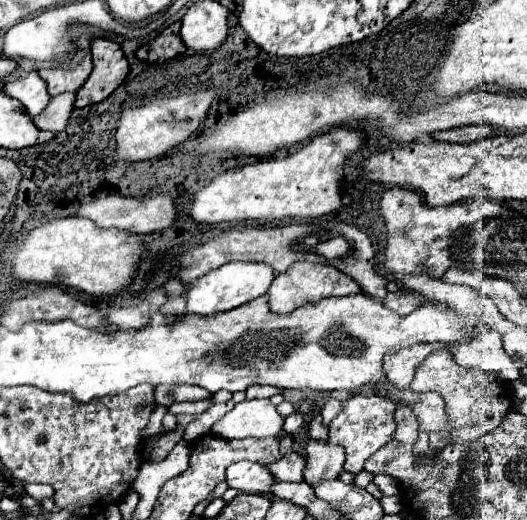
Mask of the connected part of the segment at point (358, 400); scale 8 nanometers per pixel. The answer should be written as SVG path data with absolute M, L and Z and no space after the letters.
M355 394L347 396L343 402L341 412L335 416L335 420L329 424L329 438L335 438L345 448L345 470L359 474L363 470L365 460L377 452L385 442L391 440L391 434L395 432L395 422L393 414L397 404L389 399L376 394L364 396Z

